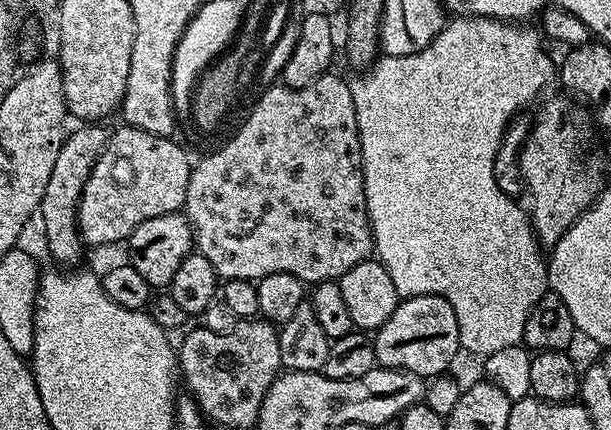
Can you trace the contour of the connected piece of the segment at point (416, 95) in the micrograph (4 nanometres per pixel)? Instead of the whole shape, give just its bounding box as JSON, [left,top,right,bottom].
[350,18,557,356]

